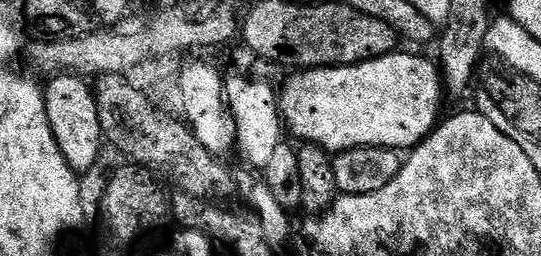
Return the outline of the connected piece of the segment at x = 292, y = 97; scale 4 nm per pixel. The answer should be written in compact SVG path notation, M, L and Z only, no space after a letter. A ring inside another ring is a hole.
M394 52L383 58L370 58L367 62L360 62L358 66L320 66L318 70L301 70L293 74L284 83L285 91L281 90L280 99L280 116L284 125L300 141L305 144L316 144L326 152L340 152L342 150L354 150L360 146L387 146L391 150L398 152L408 151L410 148L418 145L424 138L428 138L438 125L439 117L437 113L441 110L441 94L443 98L443 75L436 61L428 62L425 58L420 58L417 54L401 54Z

